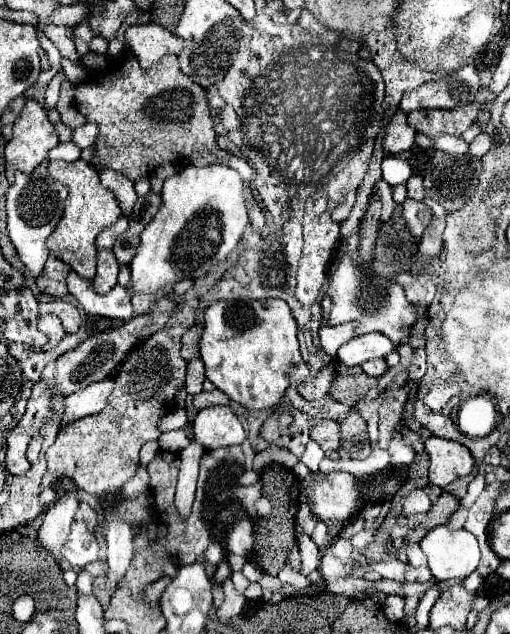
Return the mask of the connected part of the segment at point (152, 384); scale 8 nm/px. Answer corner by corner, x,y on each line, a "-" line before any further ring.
188,291
184,295
184,301
178,305
178,309
170,315
168,323
164,329
142,341
138,349
134,349
126,361
120,365
120,371
116,375
116,387
114,393
110,395
110,401
102,413
88,415
82,419
76,419
68,425
64,425
58,431
56,441
48,447
46,451
46,461
48,469
46,475
42,477
42,489
46,489
52,481
60,477
70,477
78,489
84,489
86,493
92,493
96,497
106,497
106,495
120,495
124,483
134,477
138,469
138,451
146,441
156,441
160,437
160,431
156,427
158,419
174,411
174,395
176,391
184,385
184,375
186,375
186,361
180,357
180,337
188,327
192,327
196,319
196,309
198,309
198,299

